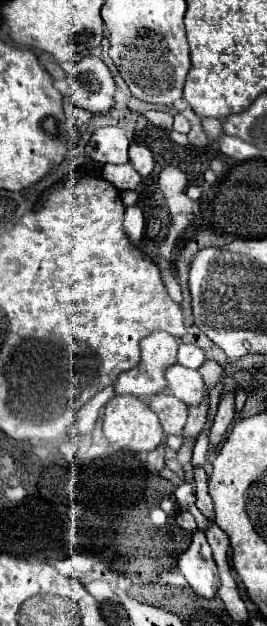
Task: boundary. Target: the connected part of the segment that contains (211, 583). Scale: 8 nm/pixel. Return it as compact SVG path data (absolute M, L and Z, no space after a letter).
M193 532L191 544L177 556L177 568L193 592L201 598L215 598L219 590L219 574L205 532Z

